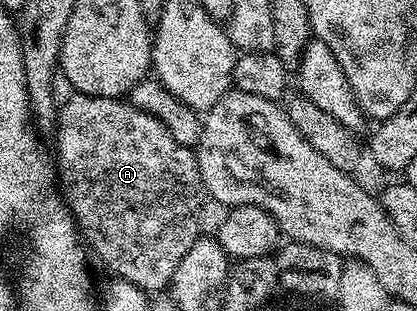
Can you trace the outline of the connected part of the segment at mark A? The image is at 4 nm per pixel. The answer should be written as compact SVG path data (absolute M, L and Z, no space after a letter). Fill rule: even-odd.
M76 92L67 102L59 105L54 129L55 136L54 156L58 161L58 188L63 195L64 203L68 205L69 212L72 213L83 243L91 251L92 248L96 251L97 258L112 271L113 277L138 286L145 294L156 294L152 292L158 291L159 288L167 289L172 283L174 270L178 270L178 262L186 258L186 250L190 250L190 246L194 246L194 242L202 234L202 228L200 228L202 185L195 151L191 148L183 148L174 138L174 134L166 130L162 121L154 118L154 114L146 114L146 110L138 110L127 99L115 96L87 96L81 92Z

